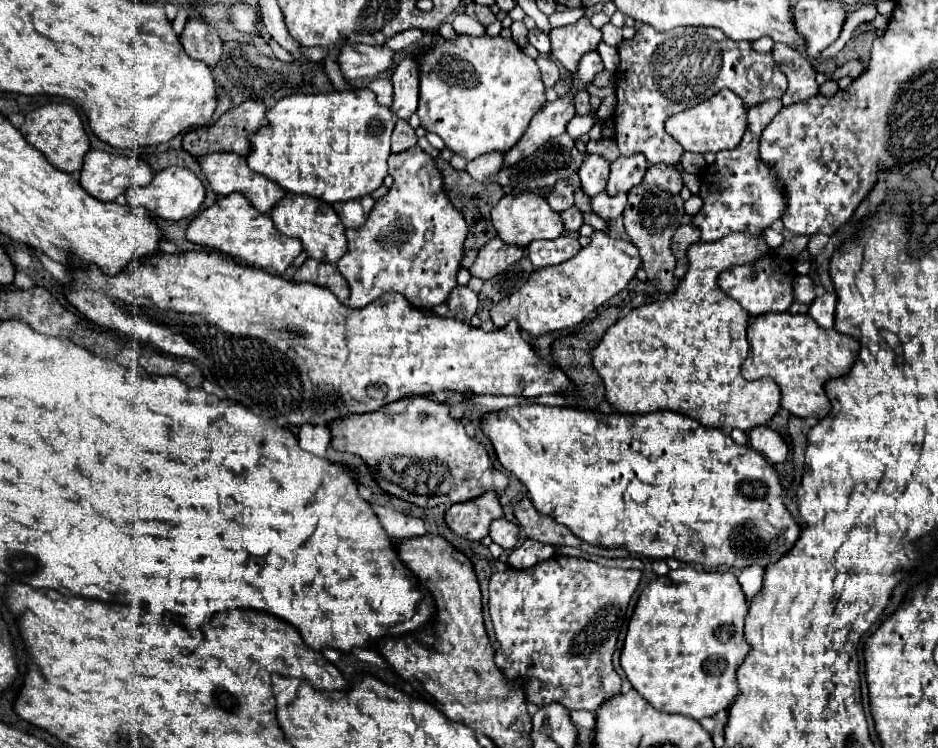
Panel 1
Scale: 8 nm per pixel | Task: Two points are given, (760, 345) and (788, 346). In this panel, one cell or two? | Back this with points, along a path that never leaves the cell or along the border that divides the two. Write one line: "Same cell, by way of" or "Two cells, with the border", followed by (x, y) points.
Same cell, by way of (756, 343), (758, 333), (772, 332)

